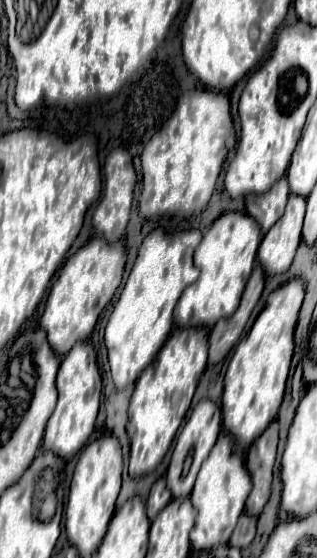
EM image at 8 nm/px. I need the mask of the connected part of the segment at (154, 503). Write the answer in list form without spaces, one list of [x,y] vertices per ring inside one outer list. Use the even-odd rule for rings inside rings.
[[[159,477],[147,497],[147,517],[155,519],[155,513],[159,513],[159,509],[163,509],[163,505],[167,505],[167,501],[171,501],[171,491],[167,489],[165,477]]]

